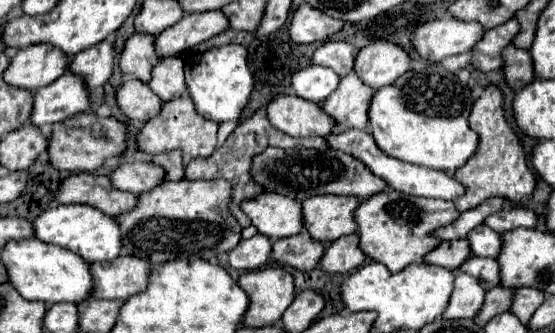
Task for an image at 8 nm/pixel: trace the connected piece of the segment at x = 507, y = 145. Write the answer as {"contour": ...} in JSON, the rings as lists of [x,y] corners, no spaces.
{"contour":[[[488,86],[482,96],[474,102],[470,118],[468,118],[470,128],[478,134],[478,148],[476,152],[466,160],[464,166],[460,166],[452,176],[466,188],[466,192],[458,198],[454,198],[454,206],[458,212],[464,212],[468,208],[474,208],[476,204],[500,196],[512,204],[518,204],[524,196],[532,194],[534,184],[536,184],[536,174],[526,162],[522,144],[510,124],[504,120],[502,112],[502,94],[496,86]]]}

